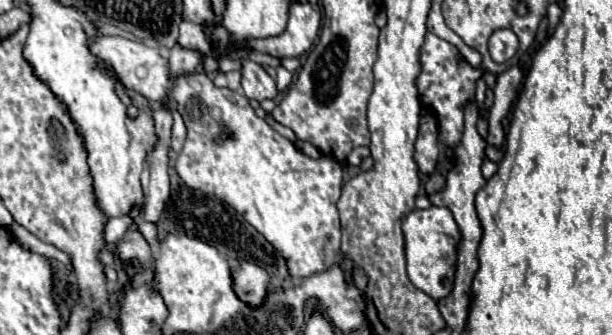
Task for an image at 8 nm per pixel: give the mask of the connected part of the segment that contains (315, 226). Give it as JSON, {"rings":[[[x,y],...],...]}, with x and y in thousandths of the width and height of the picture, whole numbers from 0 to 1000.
{"rings":[[[317,212],[310,224],[291,224],[278,248],[281,254],[271,272],[271,290],[261,301],[245,301],[245,325],[265,313],[275,313],[275,325],[288,319],[304,367],[307,409],[288,481],[294,534],[310,564],[353,582],[359,600],[382,618],[461,755],[480,827],[503,827],[510,815],[536,803],[556,761],[556,654],[549,600],[560,552],[559,487],[539,469],[500,469],[484,433],[477,433],[431,355],[425,355],[395,278],[353,260],[337,218]]]}

